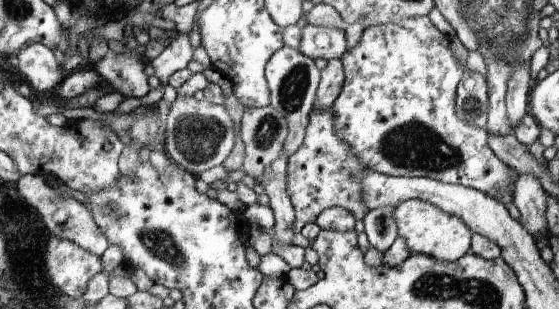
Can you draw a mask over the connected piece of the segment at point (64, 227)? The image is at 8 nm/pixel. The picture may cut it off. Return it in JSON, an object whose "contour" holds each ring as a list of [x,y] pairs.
{"contour":[[[35,174],[20,176],[16,182],[18,193],[26,199],[28,205],[38,210],[42,215],[42,219],[44,219],[44,224],[53,236],[74,242],[85,252],[102,257],[104,252],[111,246],[111,243],[108,241],[106,234],[103,234],[102,230],[96,225],[90,212],[82,203],[77,202],[72,197],[68,199],[58,197],[51,186],[44,184],[42,177],[42,175]]]}

